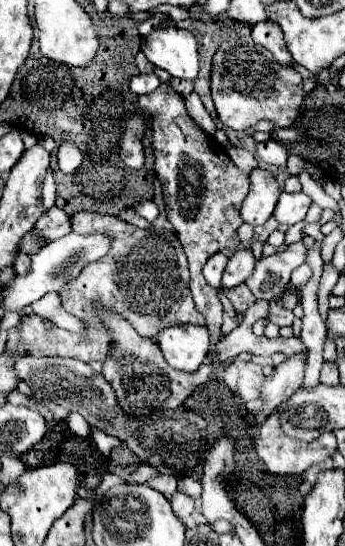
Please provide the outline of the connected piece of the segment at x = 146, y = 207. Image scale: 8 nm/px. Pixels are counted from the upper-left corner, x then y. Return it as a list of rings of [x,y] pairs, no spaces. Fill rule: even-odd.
[[[140,201],[140,203],[134,203],[132,207],[140,217],[144,217],[146,221],[154,221],[158,217],[158,207],[152,203],[152,201]]]

